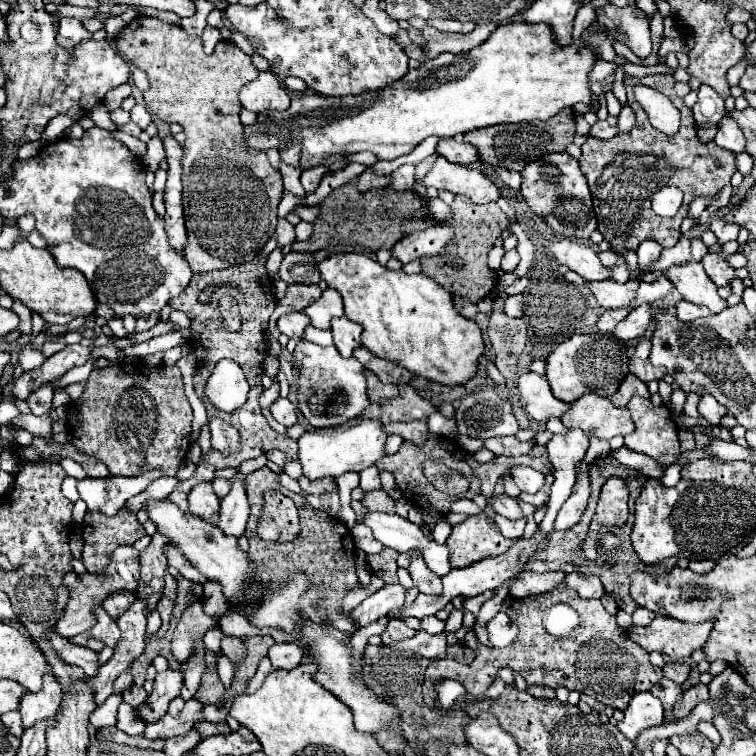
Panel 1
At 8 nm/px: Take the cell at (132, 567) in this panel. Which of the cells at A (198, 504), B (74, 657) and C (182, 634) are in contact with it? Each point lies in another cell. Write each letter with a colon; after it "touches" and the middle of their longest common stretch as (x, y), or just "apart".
A: apart
B: touches (61, 634)
C: apart

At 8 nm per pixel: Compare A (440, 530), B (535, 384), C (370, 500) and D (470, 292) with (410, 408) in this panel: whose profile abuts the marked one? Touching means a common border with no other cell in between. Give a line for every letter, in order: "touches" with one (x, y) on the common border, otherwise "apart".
A: apart
B: apart
C: apart
D: apart

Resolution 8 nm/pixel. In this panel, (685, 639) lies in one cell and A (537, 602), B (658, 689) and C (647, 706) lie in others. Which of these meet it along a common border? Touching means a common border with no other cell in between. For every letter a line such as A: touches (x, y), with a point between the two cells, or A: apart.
A: touches (636, 643)
B: apart
C: apart

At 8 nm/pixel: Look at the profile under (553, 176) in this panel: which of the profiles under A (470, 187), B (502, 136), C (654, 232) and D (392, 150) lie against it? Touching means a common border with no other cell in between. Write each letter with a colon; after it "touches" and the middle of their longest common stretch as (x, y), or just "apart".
A: apart
B: touches (541, 156)
C: touches (590, 192)
D: apart

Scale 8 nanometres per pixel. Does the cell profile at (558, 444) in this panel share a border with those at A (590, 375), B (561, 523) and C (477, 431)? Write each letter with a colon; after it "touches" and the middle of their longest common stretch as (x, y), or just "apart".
A: apart
B: touches (564, 502)
C: apart

